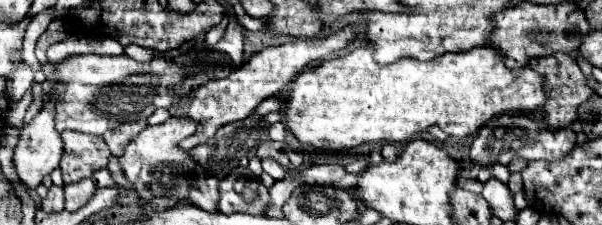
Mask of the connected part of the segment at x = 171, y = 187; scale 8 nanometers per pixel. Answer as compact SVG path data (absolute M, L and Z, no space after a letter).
M174 116L164 124L148 126L138 134L136 140L132 140L124 154L120 156L122 172L126 178L136 186L136 194L150 202L156 196L168 196L172 194L178 198L178 202L186 202L190 196L192 184L200 178L200 172L196 172L198 162L188 154L188 150L180 148L180 142L196 132L196 124L188 116Z

